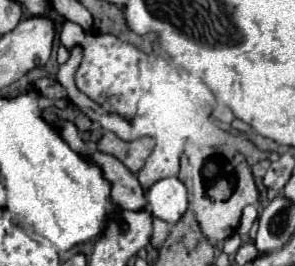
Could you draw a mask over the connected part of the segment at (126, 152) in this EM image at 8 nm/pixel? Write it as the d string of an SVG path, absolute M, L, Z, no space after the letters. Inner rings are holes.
M107 131L101 137L101 141L97 143L97 149L101 153L109 153L109 155L117 157L133 173L137 173L143 167L145 159L151 155L153 147L155 147L153 137L141 137L141 139L135 139L135 141L123 141L111 131Z

